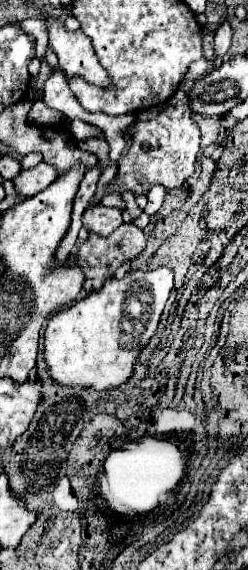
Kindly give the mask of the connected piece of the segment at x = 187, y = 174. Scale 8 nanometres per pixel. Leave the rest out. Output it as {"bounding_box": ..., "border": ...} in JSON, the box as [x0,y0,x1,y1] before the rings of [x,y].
{"bounding_box":[91,102,199,206],"border":[[[187,102],[179,106],[155,106],[153,110],[145,110],[137,116],[137,122],[131,130],[131,148],[125,156],[119,158],[119,168],[115,178],[95,192],[91,206],[99,204],[99,200],[111,192],[129,190],[133,196],[147,194],[153,186],[161,184],[167,192],[179,190],[195,172],[195,160],[199,152],[199,126],[193,120],[193,110]]]}

